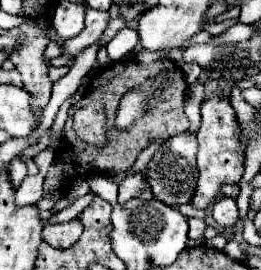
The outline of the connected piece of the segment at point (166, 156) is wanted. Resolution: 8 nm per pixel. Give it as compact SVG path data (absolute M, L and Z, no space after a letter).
M183 132L173 138L169 138L159 152L153 156L153 160L147 164L147 174L149 174L149 184L161 202L175 206L175 204L187 204L193 186L197 182L197 166L195 166L195 154L197 154L197 134L195 132Z

